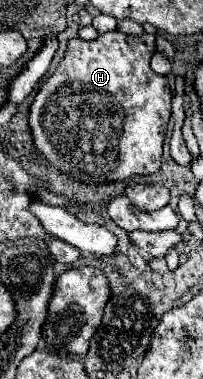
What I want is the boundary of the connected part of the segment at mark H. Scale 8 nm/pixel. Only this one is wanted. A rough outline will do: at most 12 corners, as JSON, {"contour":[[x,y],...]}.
{"contour":[[154,34],[72,38],[30,106],[78,180],[160,170]]}

